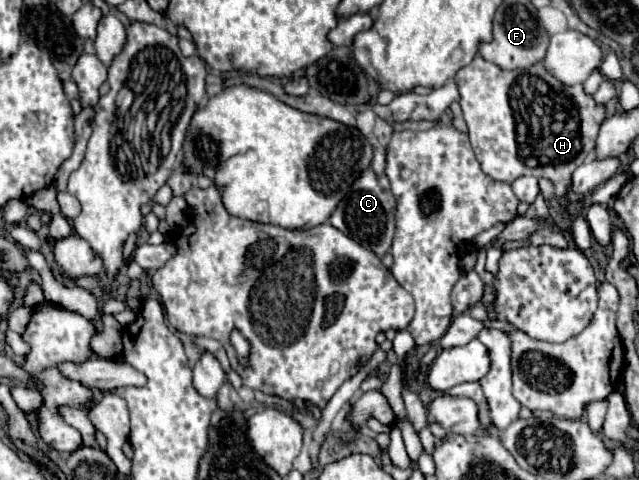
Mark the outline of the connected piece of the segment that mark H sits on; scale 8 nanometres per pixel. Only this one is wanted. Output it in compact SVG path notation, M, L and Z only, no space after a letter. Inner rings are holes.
M476 56L468 66L458 70L454 82L460 90L460 106L468 124L470 144L482 170L490 178L508 184L520 176L544 176L554 182L556 196L566 196L572 172L584 162L588 154L594 152L606 108L596 106L594 98L584 94L582 84L564 86L542 64L534 64L524 70L502 70L482 56Z

